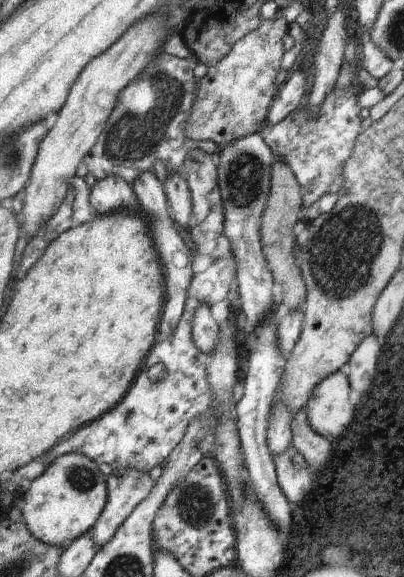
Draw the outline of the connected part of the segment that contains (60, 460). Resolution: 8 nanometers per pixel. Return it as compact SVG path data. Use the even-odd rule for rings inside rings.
M67 453L55 458L55 461L49 463L47 469L32 481L23 497L25 505L21 509L21 521L24 522L35 539L49 545L64 547L77 537L81 537L83 533L87 533L95 525L107 505L106 475L99 470L98 466L83 454Z

